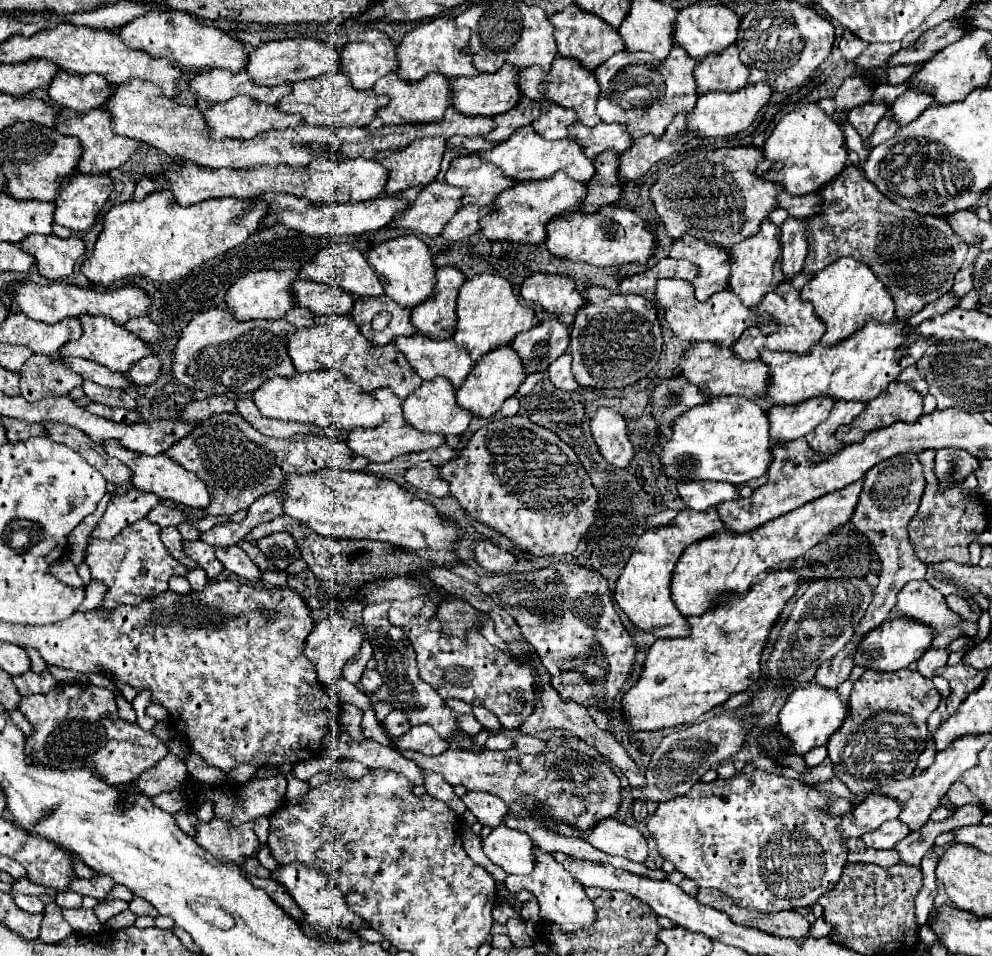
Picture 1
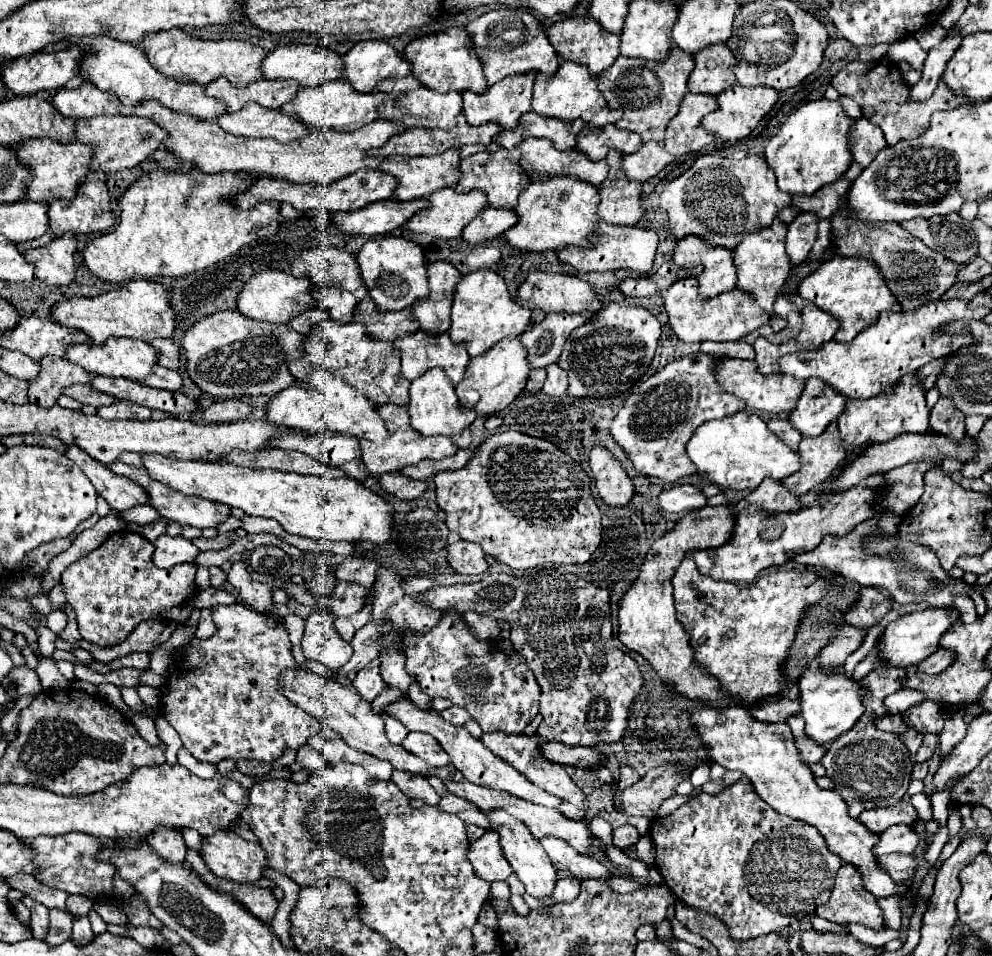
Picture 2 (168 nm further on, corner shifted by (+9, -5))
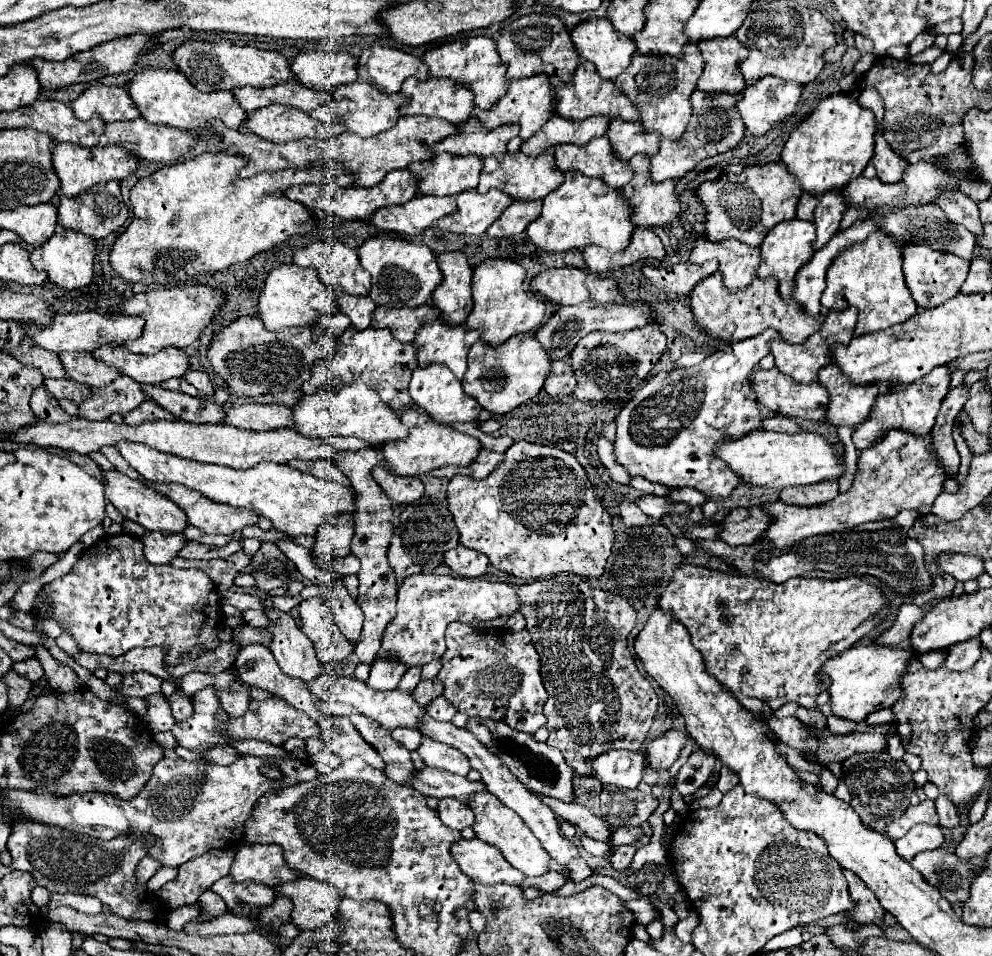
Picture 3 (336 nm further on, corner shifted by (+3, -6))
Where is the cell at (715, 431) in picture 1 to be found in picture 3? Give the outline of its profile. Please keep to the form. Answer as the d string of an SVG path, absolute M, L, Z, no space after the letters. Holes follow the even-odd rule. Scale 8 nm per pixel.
M759 428L759 430L747 432L739 440L733 440L733 438L721 440L717 448L713 448L713 454L725 460L725 464L729 464L733 472L737 472L741 482L749 486L761 486L761 488L783 490L785 486L795 486L795 484L815 484L821 480L837 480L843 474L843 460L831 452L831 446L827 444L827 440L823 440L817 434L809 434L809 432L781 434L781 432L769 432L769 430Z

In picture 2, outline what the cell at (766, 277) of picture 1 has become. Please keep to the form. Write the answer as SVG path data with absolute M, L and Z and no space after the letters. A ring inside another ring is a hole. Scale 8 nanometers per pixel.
M777 217L771 227L745 235L737 245L737 249L733 251L737 265L737 287L743 291L751 291L755 295L755 303L759 303L759 307L763 307L765 311L773 311L775 295L779 293L779 287L785 283L793 267L789 255L785 253L785 235L787 235L787 223L783 223Z

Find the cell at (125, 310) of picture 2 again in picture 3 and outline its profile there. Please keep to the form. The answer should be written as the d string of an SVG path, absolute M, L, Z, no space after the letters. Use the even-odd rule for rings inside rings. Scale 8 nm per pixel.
M173 286L161 290L149 290L131 296L123 302L121 308L111 308L113 314L129 314L129 316L143 316L145 318L145 332L137 340L129 340L129 344L121 344L135 354L155 354L165 346L185 348L193 344L201 330L211 322L213 312L217 306L223 304L221 292L209 286Z

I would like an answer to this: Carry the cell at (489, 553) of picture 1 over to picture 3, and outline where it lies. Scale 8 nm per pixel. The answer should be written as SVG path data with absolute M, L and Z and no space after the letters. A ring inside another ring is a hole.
M459 544L457 548L445 552L445 560L443 560L455 574L465 576L465 578L479 578L485 576L489 560L485 554L481 552L473 552L471 548L465 548L463 544Z

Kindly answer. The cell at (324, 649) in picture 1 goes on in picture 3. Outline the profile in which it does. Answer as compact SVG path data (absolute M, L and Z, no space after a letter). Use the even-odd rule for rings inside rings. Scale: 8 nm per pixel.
M319 596L303 600L299 604L299 616L303 616L301 630L313 642L315 654L323 664L343 662L353 654L353 644L349 644L337 624L333 624L333 614Z

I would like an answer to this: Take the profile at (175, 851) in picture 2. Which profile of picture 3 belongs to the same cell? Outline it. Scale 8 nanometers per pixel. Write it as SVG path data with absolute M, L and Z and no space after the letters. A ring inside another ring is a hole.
M161 866L159 870L157 870L157 874L147 882L147 888L151 890L151 892L155 892L155 890L159 890L165 882L169 882L169 880L173 880L177 876L177 868L169 868L169 866Z

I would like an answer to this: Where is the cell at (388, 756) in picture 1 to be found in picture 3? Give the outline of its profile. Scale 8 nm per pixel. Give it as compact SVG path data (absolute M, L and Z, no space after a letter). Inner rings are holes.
M335 718L335 724L339 728L333 728L333 720L321 722L321 728L323 728L321 740L325 742L325 746L329 750L339 752L343 758L345 758L345 754L347 756L365 756L367 764L371 764L373 768L377 768L377 770L385 768L385 762L381 760L381 754L359 736L359 732L353 728L353 724L347 718ZM341 730L345 734L339 734Z

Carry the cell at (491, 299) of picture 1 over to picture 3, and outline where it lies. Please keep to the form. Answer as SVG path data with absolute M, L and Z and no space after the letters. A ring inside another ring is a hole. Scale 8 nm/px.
M485 260L473 270L473 310L465 322L465 328L481 328L481 340L493 348L503 344L507 338L537 330L545 304L525 292L525 270L511 260Z

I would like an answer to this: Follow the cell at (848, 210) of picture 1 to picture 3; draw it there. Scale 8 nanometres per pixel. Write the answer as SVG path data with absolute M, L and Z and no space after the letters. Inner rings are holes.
M909 242L901 244L901 254L903 254L905 284L907 284L913 300L917 302L919 310L935 308L935 306L943 304L945 300L959 294L961 284L965 282L965 276L969 272L969 260L957 258L949 252L937 252L933 248L919 246L919 244L909 244Z

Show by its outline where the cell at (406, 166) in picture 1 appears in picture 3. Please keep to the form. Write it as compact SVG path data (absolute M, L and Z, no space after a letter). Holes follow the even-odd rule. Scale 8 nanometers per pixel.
M437 154L433 160L411 164L409 170L419 178L419 192L433 196L453 196L477 188L483 162L475 156Z

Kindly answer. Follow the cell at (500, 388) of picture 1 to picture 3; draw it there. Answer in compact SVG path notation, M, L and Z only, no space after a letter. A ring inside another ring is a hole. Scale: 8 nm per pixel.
M533 332L511 336L505 340L505 346L507 348L491 348L481 340L475 342L469 350L469 368L463 376L463 390L495 416L507 414L519 404L531 400L541 390L551 370L551 360L535 340Z

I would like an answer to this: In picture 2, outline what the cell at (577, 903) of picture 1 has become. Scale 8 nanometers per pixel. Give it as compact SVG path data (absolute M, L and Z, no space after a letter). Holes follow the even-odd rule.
M489 811L485 815L489 819L487 829L499 833L501 847L503 847L503 855L509 861L509 865L513 867L513 871L517 873L519 881L525 885L527 893L529 895L535 895L535 897L547 897L553 891L557 879L555 879L555 869L553 869L549 857L545 855L541 843L537 839L533 839L531 831L521 821L517 821L515 817L511 817L507 813L501 813L501 811Z

